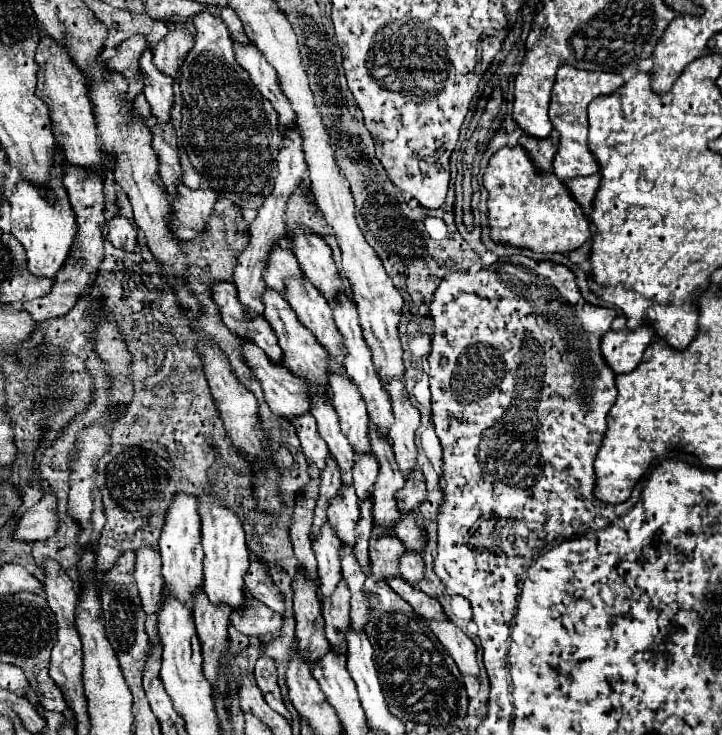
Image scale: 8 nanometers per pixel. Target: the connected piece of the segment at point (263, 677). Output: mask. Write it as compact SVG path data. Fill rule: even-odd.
M260 656L254 664L254 678L256 684L260 688L260 692L264 694L264 700L268 702L268 706L272 710L276 710L278 714L282 714L284 718L290 718L290 712L286 710L282 696L280 696L280 688L276 684L276 666L274 660L268 660L266 656Z

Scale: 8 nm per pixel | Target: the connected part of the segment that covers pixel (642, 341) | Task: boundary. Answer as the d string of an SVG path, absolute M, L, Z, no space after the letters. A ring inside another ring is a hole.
M638 328L634 332L630 330L620 330L620 332L608 332L600 346L602 346L602 358L606 360L606 364L610 364L610 368L614 370L614 374L626 374L632 372L640 360L642 354L646 350L646 346L650 344L654 336L652 328Z

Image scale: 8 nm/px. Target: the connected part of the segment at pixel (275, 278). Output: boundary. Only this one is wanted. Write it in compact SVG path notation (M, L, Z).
M272 246L270 256L266 258L264 282L268 288L276 288L276 292L282 292L286 276L302 276L302 270L298 268L298 262L294 260L292 252L280 246Z

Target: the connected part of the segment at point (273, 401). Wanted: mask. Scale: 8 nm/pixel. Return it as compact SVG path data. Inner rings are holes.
M242 338L242 358L258 378L264 400L274 414L290 418L298 416L298 412L310 412L310 400L306 400L306 386L302 380L286 372L284 366L270 364L266 352L248 338Z

